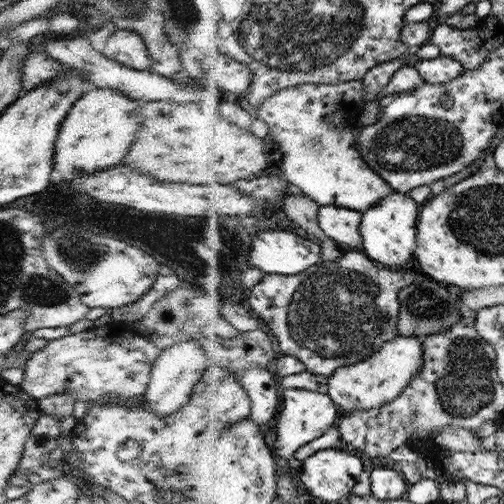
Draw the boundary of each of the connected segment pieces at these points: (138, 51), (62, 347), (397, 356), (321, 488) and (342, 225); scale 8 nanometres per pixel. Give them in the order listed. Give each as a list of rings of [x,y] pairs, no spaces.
[[[120,27],[108,37],[102,53],[136,70],[149,70],[152,64],[142,35],[126,27]]]
[[[111,321],[102,327],[60,337],[48,343],[25,361],[25,374],[19,388],[34,399],[66,394],[91,405],[132,404],[141,400],[148,387],[152,366],[160,348],[127,321]]]
[[[398,336],[390,340],[376,355],[356,365],[340,368],[331,378],[331,396],[340,408],[350,412],[373,410],[392,404],[403,395],[412,380],[423,370],[425,339]]]
[[[332,448],[322,450],[306,459],[302,463],[302,472],[298,476],[300,485],[308,494],[321,499],[323,502],[336,502],[342,498],[351,497],[360,476],[364,474],[369,462],[367,458],[357,451]]]
[[[336,205],[322,206],[320,224],[324,232],[343,246],[364,247],[362,234],[364,213]]]

